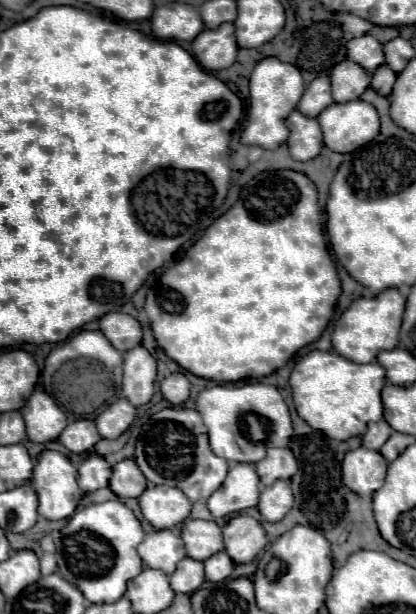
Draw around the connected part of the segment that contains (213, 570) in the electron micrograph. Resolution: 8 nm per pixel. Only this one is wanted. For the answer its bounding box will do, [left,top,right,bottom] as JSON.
[204,551,234,583]

